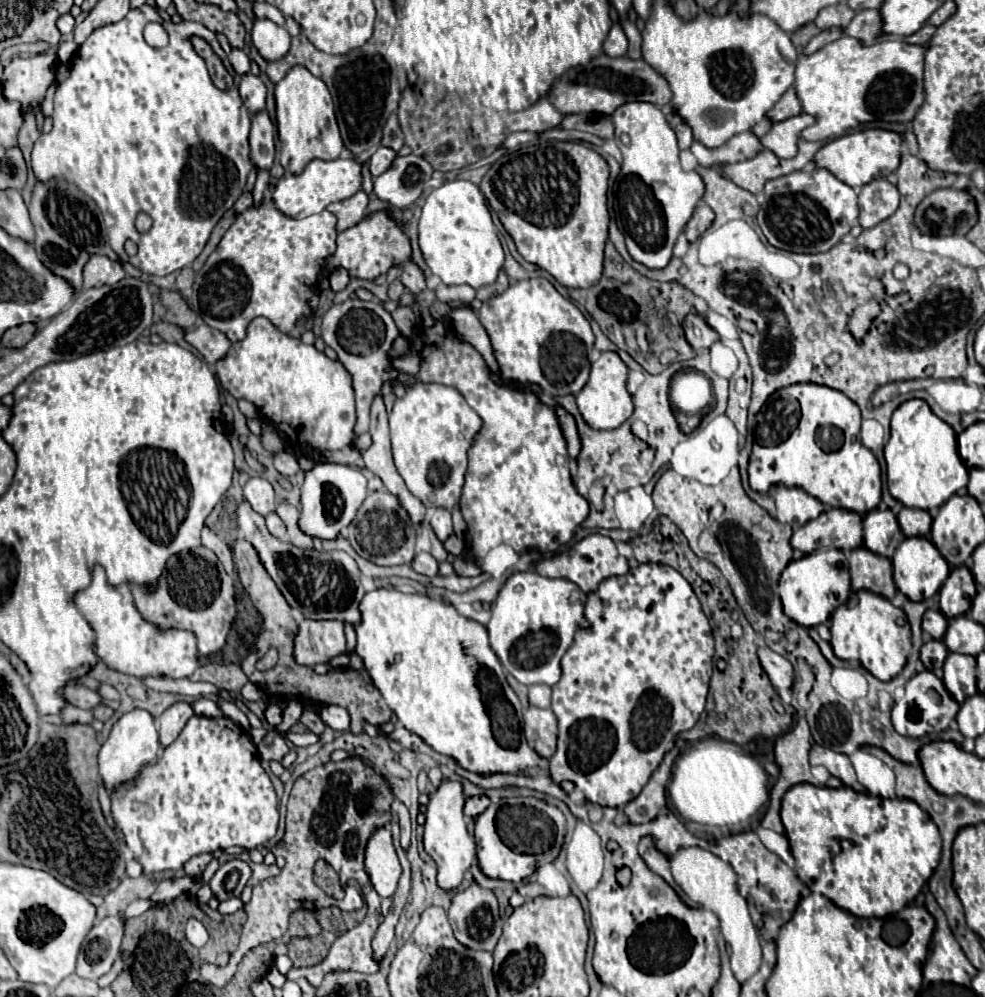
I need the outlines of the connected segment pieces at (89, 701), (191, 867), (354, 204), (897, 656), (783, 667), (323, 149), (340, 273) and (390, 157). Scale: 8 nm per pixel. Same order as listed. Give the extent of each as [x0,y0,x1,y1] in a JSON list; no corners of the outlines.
[[61,686,103,710],[185,854,213,876],[327,190,367,232],[829,590,911,682],[759,646,795,692],[275,66,343,174],[329,268,349,292],[369,146,397,178]]

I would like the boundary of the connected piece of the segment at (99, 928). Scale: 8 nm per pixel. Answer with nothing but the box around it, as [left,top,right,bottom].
[77,916,123,980]

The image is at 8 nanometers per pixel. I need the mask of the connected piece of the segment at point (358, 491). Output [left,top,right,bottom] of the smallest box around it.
[299,462,367,538]

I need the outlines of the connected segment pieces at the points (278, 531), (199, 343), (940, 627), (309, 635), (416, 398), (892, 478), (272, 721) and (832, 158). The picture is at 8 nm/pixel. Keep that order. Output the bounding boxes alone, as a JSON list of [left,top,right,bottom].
[[265,512,287,540],[185,324,231,366],[923,610,947,640],[295,620,345,666],[389,380,483,510],[885,400,967,512],[265,702,281,728],[815,128,903,188]]

